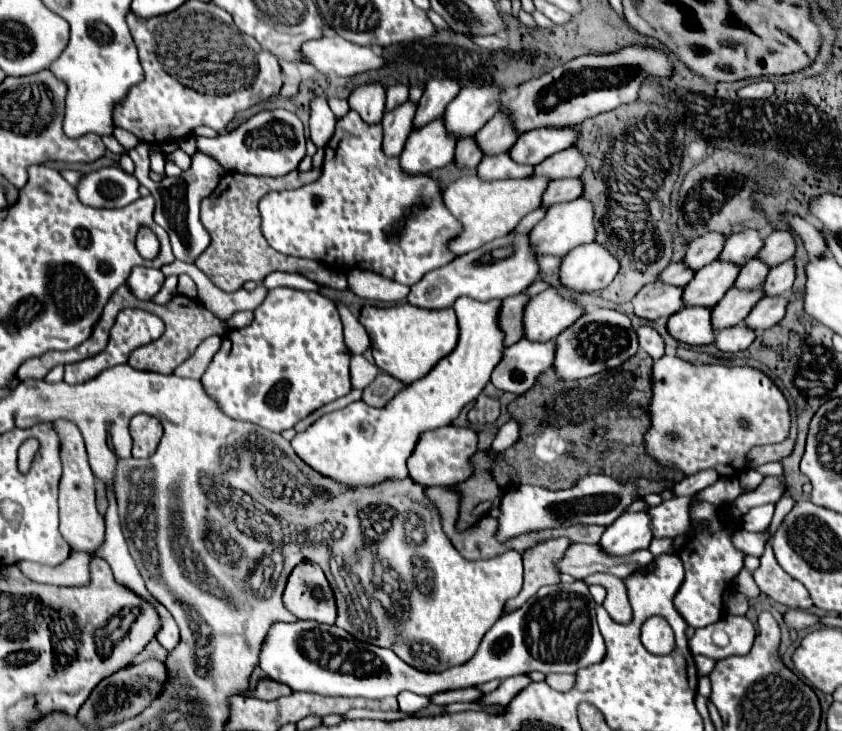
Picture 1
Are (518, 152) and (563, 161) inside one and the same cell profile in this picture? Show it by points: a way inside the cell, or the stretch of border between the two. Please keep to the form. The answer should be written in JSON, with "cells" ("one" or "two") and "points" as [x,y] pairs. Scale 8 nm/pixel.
{"cells":"two","points":[[535,167],[550,156],[562,150],[575,147]]}

